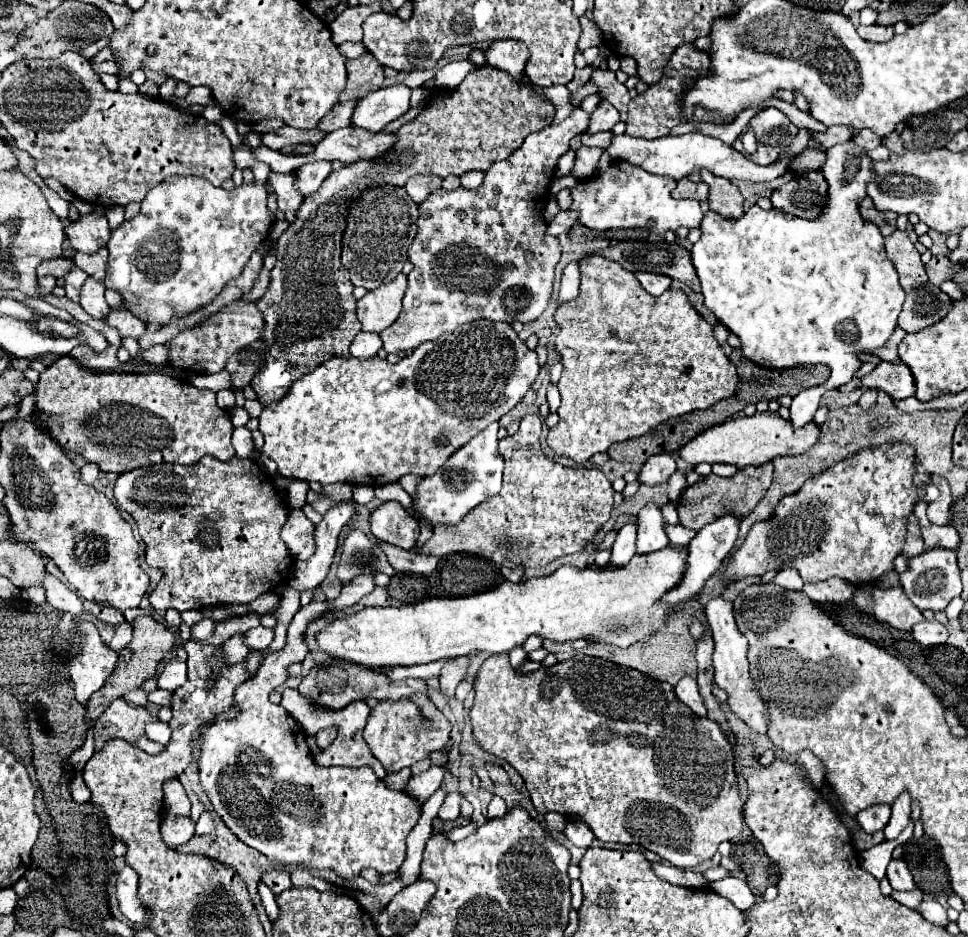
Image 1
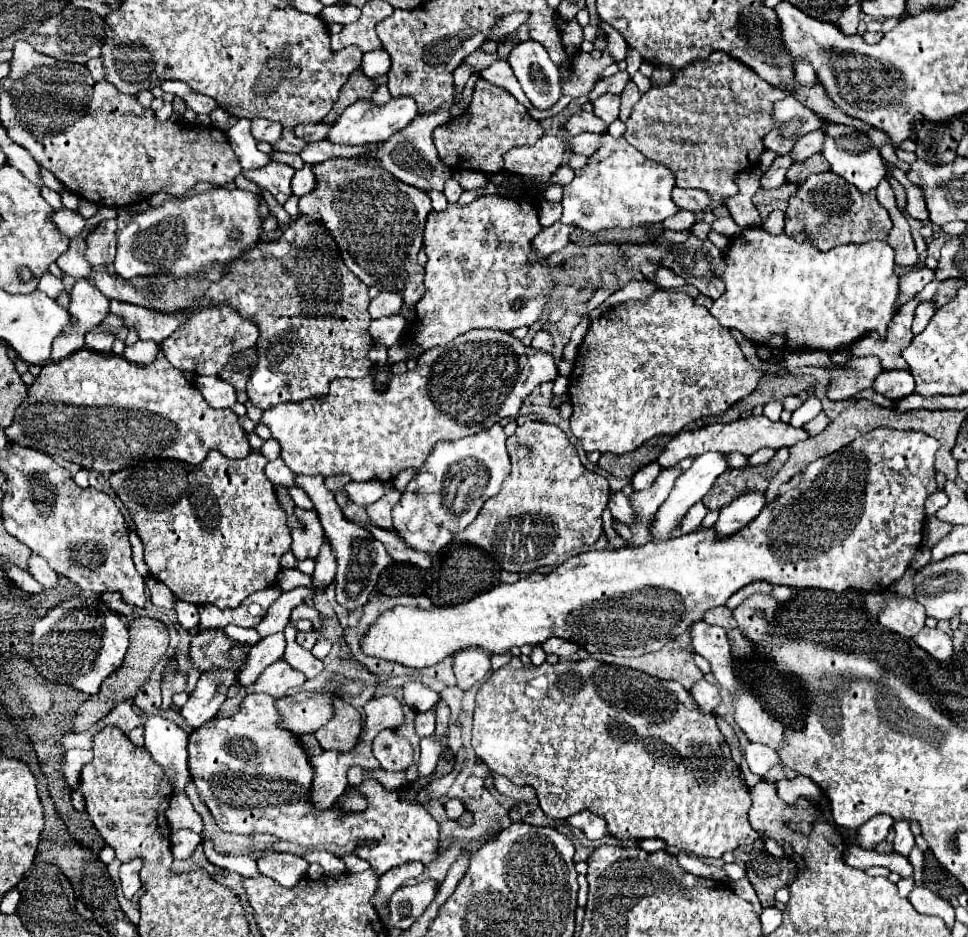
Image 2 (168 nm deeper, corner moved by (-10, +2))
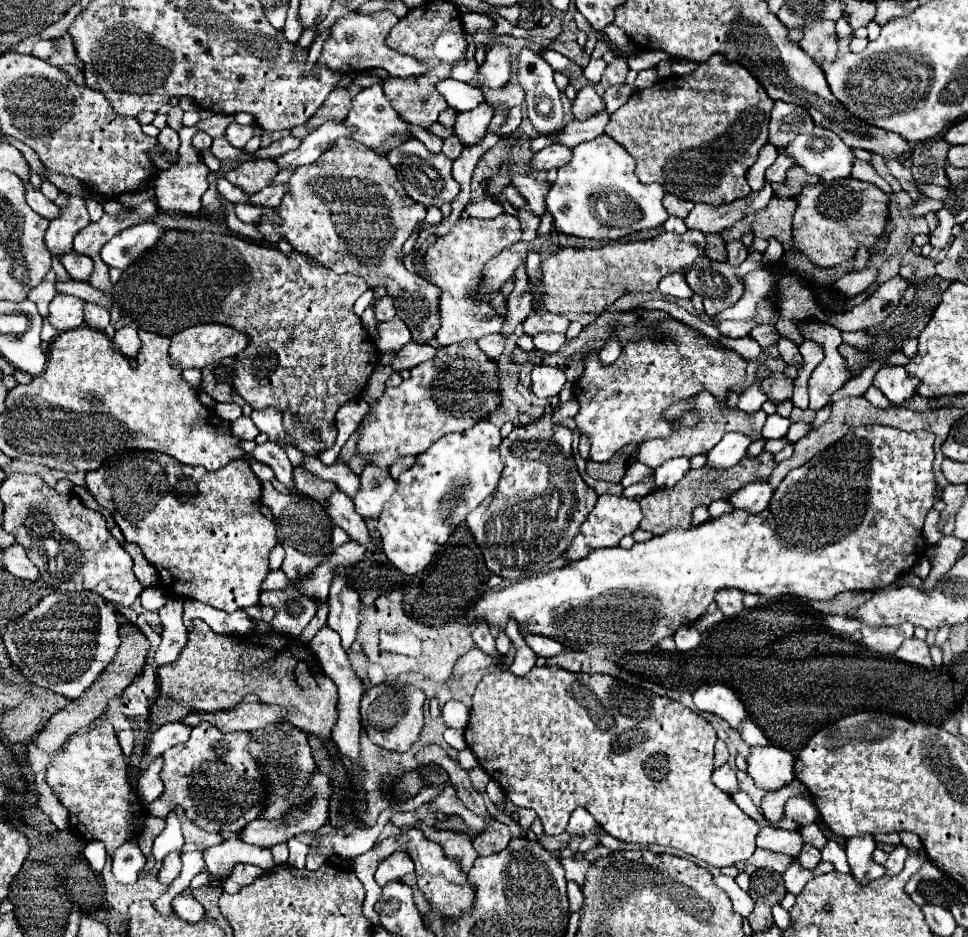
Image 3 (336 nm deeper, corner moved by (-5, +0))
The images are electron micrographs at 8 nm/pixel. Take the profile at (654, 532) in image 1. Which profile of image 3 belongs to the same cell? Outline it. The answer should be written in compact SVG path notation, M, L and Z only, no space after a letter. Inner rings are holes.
M738 432L734 434L726 434L718 446L714 446L706 458L708 458L708 466L714 470L726 470L736 466L744 456L746 456L746 448L750 446L750 438L742 436Z

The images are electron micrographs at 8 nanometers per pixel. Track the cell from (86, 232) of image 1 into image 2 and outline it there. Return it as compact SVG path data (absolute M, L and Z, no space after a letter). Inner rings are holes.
M69 208L55 210L51 220L55 220L55 226L59 228L59 232L63 232L69 238L79 236L81 230L83 230L83 226L85 226L85 218L81 218L75 210L69 210Z

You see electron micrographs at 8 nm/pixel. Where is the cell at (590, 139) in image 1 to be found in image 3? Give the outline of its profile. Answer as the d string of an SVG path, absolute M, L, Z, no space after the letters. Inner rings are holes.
M552 144L544 150L540 150L532 158L532 168L534 170L552 170L552 168L562 168L572 160L572 148L564 144Z

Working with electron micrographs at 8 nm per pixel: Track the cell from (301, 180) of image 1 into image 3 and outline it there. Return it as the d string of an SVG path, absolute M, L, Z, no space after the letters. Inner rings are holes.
M272 184L272 186L266 186L262 188L258 194L252 194L250 200L252 204L258 204L258 206L278 206L282 202L282 196L286 196L288 192L288 184Z

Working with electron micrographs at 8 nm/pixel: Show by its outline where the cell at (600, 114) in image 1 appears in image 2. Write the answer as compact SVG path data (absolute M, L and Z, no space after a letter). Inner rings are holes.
M603 94L597 100L593 100L593 114L601 118L605 124L615 122L619 116L619 96Z

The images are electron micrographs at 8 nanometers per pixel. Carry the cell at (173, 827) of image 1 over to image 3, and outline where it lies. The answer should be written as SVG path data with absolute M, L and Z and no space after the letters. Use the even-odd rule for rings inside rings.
M176 850L176 852L170 852L170 854L164 858L162 870L158 872L158 880L160 880L162 884L170 884L170 882L180 874L180 870L182 870L182 860L180 860L180 856L182 856L182 852Z

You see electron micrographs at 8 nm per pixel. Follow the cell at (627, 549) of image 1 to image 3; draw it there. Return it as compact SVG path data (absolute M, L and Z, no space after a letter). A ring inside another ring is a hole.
M672 458L672 460L666 460L666 462L654 472L656 490L664 490L664 488L676 486L688 470L690 470L690 460L688 460L688 458Z

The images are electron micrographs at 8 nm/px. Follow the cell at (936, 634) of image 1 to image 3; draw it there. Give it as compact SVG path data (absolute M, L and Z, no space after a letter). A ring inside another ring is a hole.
M910 638L906 640L894 654L898 660L902 662L910 662L910 664L918 664L924 668L932 668L934 662L930 658L930 646L924 640L918 638Z

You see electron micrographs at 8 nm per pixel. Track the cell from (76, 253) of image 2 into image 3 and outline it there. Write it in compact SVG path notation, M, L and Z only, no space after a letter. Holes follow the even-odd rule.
M70 196L70 202L66 208L62 208L62 216L58 220L52 220L46 232L46 248L54 258L60 258L62 254L68 254L74 250L72 240L74 236L90 224L90 216L86 212L86 204L80 196Z

